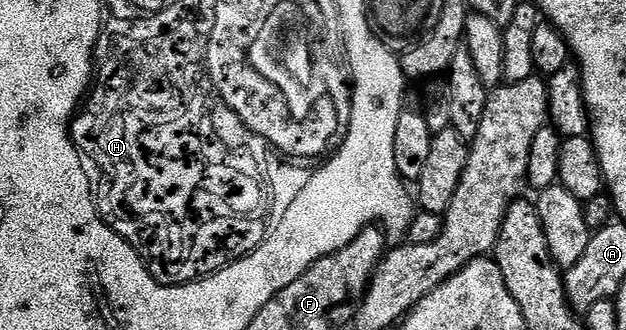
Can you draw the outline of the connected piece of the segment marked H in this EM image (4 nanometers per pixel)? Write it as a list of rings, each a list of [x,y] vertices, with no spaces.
[[[135,48],[128,53],[131,54],[133,62],[125,64],[129,70],[123,70],[125,74],[129,74],[122,85],[124,91],[119,92],[115,90],[116,87],[103,85],[101,80],[93,80],[91,70],[88,78],[83,78],[83,90],[77,95],[77,100],[65,119],[64,133],[73,140],[71,151],[76,161],[81,164],[82,174],[88,178],[91,195],[89,204],[92,205],[95,216],[103,222],[103,226],[115,230],[119,238],[133,245],[133,249],[141,255],[144,268],[157,282],[174,289],[182,288],[195,284],[249,255],[245,248],[246,223],[219,220],[205,224],[197,232],[195,218],[195,226],[191,230],[191,220],[187,220],[185,210],[189,208],[189,196],[194,198],[193,192],[189,192],[189,188],[181,188],[181,192],[177,192],[177,156],[181,156],[181,160],[185,160],[185,156],[193,156],[193,124],[197,124],[197,102],[187,102],[187,98],[179,98],[181,92],[177,88],[183,80],[194,84],[206,83],[207,72],[189,72],[183,77],[174,73],[147,80],[146,76],[137,73]]]

